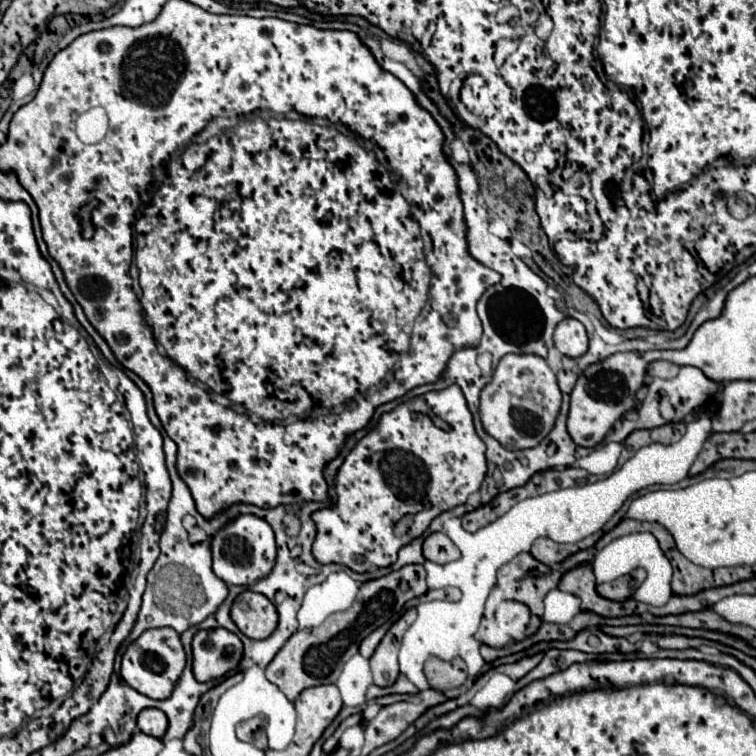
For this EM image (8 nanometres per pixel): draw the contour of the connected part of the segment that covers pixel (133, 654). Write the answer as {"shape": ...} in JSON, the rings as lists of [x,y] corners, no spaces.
{"shape":[[[170,627],[148,629],[144,631],[124,653],[122,657],[122,679],[136,689],[138,693],[150,699],[168,699],[172,695],[172,687],[178,683],[186,665],[186,653],[180,643],[180,635]]]}

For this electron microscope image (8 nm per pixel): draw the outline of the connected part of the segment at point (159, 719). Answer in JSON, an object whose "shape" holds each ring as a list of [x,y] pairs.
{"shape":[[[144,709],[138,715],[138,729],[146,735],[162,739],[168,729],[168,719],[160,709]]]}

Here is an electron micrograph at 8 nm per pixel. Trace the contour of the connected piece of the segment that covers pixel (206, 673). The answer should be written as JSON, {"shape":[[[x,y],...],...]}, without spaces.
{"shape":[[[228,629],[198,631],[192,641],[194,677],[200,683],[220,679],[234,671],[244,657],[242,641]]]}

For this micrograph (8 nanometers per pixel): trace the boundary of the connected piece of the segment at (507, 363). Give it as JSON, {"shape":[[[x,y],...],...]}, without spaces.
{"shape":[[[506,355],[494,369],[492,381],[480,395],[480,421],[488,435],[500,445],[514,449],[532,449],[552,431],[560,413],[562,393],[554,373],[542,357],[536,355]]]}

